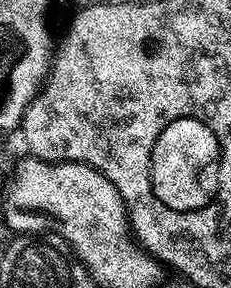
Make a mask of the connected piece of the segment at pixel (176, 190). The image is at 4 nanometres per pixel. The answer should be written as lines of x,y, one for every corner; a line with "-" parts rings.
178,121
170,125
164,135
158,139
154,149
148,149
148,165
146,165
146,177
148,183
154,183
148,187
150,193
158,195
154,199
162,199
172,211
172,217
180,215
194,215
202,213
204,195
196,185
196,171
206,165
214,155
214,137
208,129
204,129
196,121

